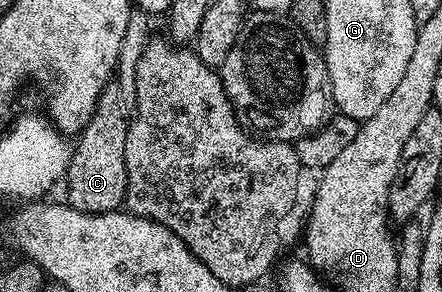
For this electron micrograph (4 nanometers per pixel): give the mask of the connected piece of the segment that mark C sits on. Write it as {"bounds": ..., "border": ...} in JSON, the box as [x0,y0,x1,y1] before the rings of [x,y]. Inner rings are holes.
{"bounds":[64,81,128,215],"border":[[[111,81],[100,93],[96,109],[88,125],[77,136],[70,153],[70,164],[64,180],[65,198],[70,206],[89,215],[103,215],[109,211],[117,211],[125,204],[128,189],[127,137],[128,106],[124,103],[121,85],[117,81]]]}

